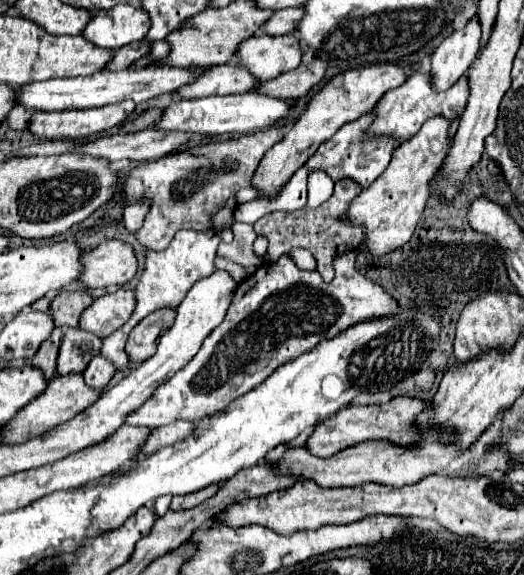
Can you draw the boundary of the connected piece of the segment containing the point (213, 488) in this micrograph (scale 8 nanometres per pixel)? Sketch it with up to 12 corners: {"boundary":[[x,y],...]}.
{"boundary":[[210,485],[192,495],[176,495],[170,511],[192,509],[216,495],[218,485]]}

